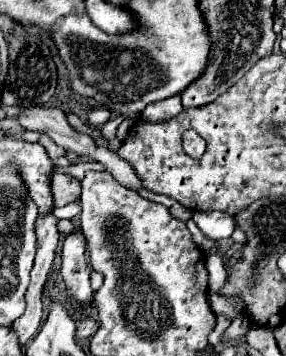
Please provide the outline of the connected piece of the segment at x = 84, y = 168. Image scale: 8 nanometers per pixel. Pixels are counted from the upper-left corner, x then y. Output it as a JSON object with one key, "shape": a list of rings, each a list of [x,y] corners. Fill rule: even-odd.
{"shape":[[[79,162],[78,164],[72,164],[67,167],[53,167],[51,171],[51,176],[55,173],[66,173],[70,174],[72,177],[75,177],[77,180],[82,181],[85,177],[85,174],[89,170],[94,171],[104,171],[104,167],[97,162]]]}

